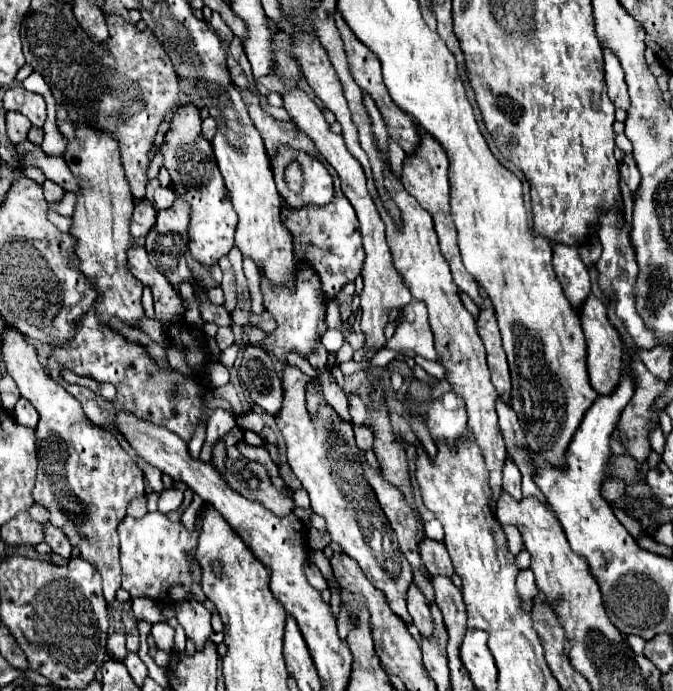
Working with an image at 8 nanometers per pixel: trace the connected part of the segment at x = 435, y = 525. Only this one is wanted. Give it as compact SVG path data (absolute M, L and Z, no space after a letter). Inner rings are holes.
M429 520L429 522L425 522L423 532L425 532L425 536L431 538L431 540L443 540L443 526L439 524L439 520Z

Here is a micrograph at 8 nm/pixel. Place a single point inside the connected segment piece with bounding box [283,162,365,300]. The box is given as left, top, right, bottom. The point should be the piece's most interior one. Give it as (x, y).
(327, 236)

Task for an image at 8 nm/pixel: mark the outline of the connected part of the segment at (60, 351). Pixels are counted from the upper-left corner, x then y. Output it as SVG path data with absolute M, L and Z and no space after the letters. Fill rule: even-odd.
M93 304L85 312L85 316L73 324L73 336L65 344L55 346L55 382L61 384L69 394L73 394L79 400L85 414L95 426L101 426L103 430L111 432L117 438L121 436L121 432L117 430L115 420L121 412L129 412L141 420L163 426L173 434L179 434L179 438L185 442L193 438L197 426L205 424L207 418L217 408L227 410L231 414L251 414L251 408L243 400L239 400L237 390L231 382L219 388L209 384L207 366L211 362L211 354L207 348L207 338L201 330L193 328L185 318L181 318L177 322L167 324L163 328L163 336L171 346L175 346L185 356L189 366L189 376L181 374L171 366L161 368L151 360L151 356L145 352L143 346L129 342L121 334L107 328L105 324L99 324L99 318L95 318L95 304ZM61 366L67 366L79 376L91 376L97 382L115 384L117 386L115 400L107 402L95 392L89 392L89 388L67 384L61 378L61 370L59 370Z

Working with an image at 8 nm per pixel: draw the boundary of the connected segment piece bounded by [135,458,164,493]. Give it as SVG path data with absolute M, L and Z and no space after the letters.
M142 458L135 459L135 462L143 471L150 487L152 487L155 492L161 493L164 490L162 483L162 472L147 464Z

